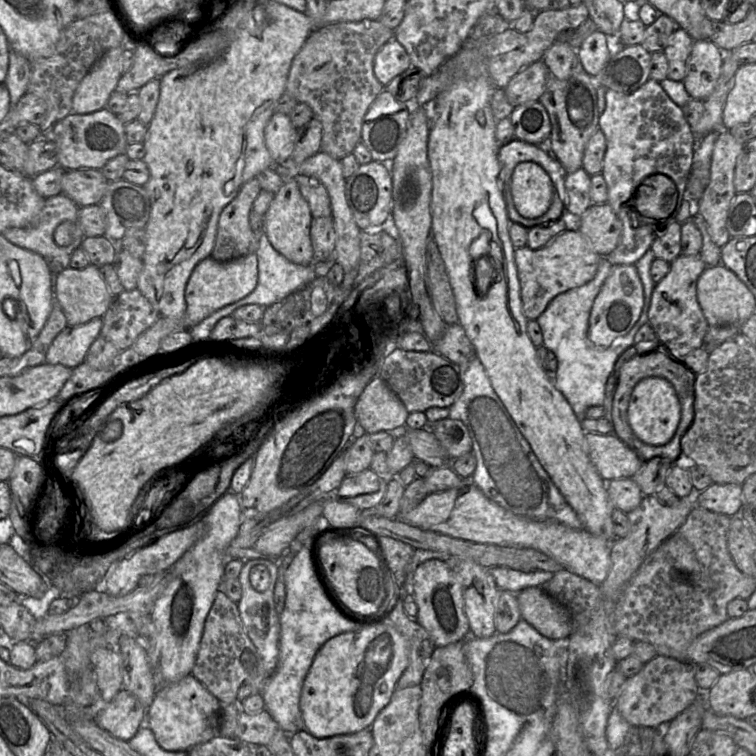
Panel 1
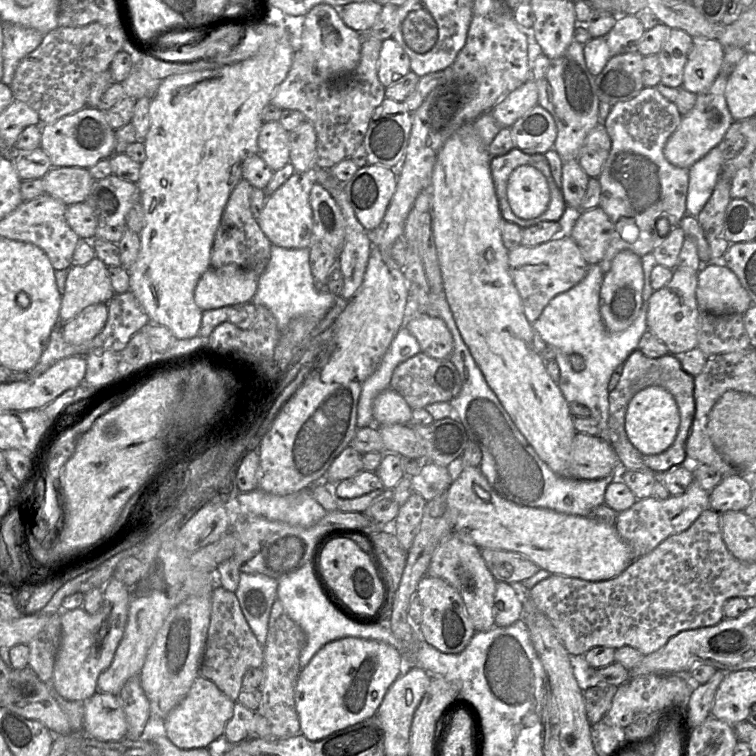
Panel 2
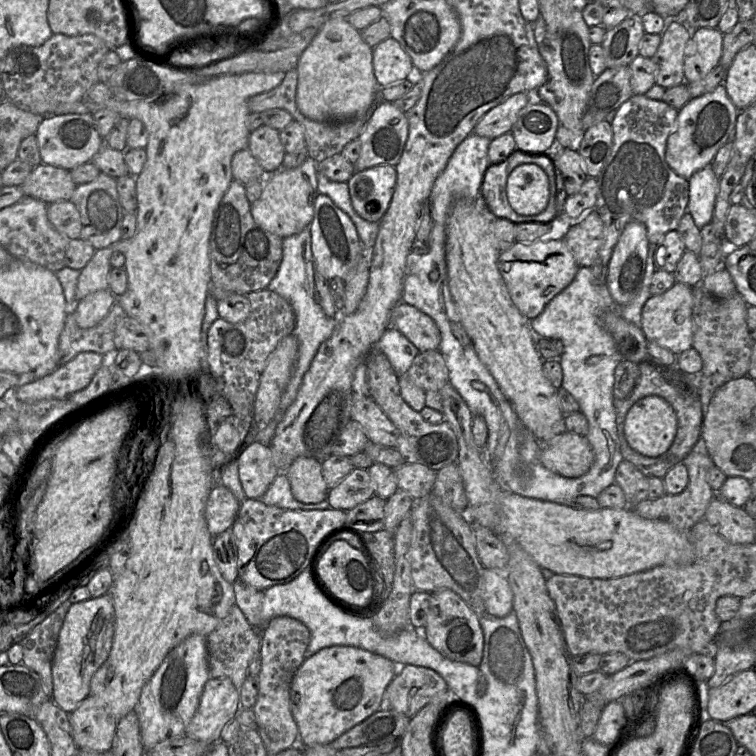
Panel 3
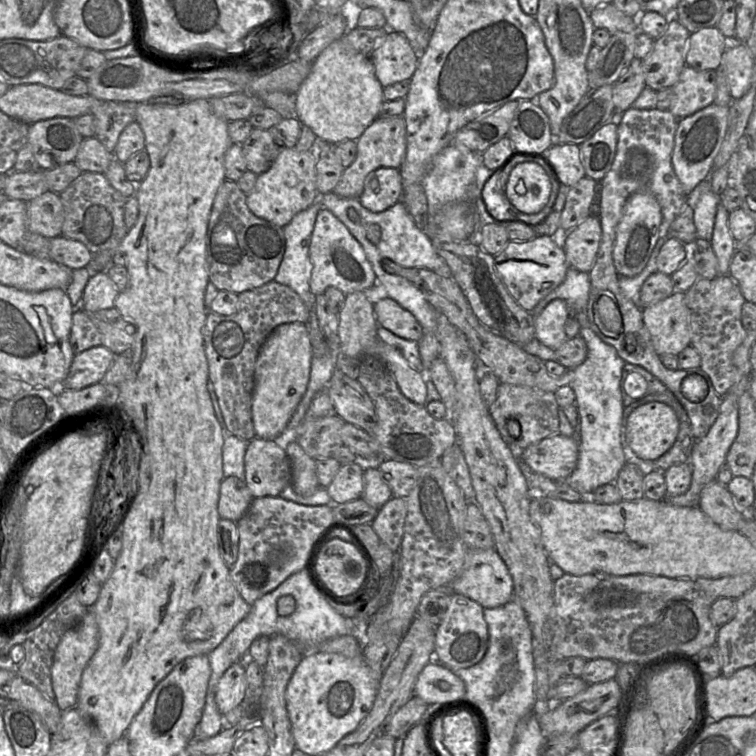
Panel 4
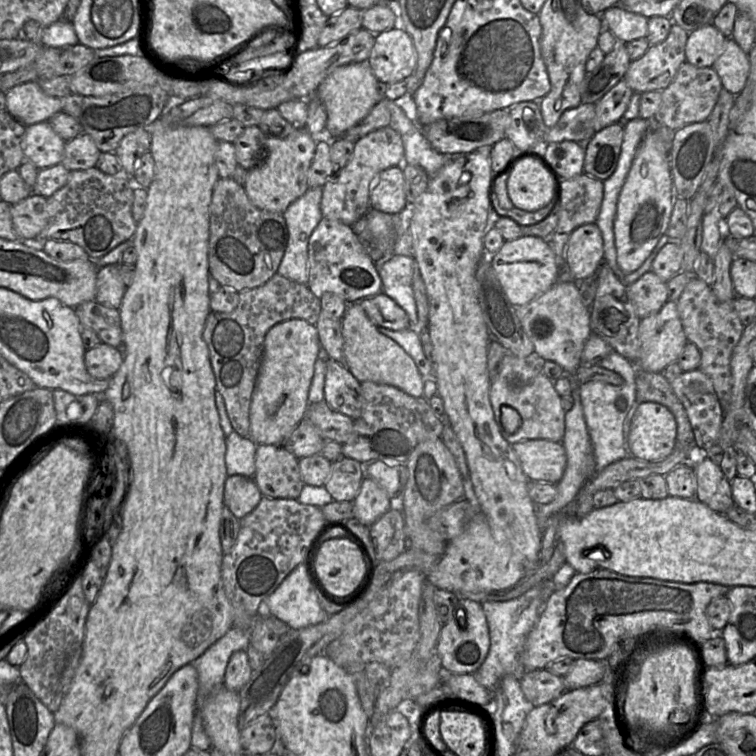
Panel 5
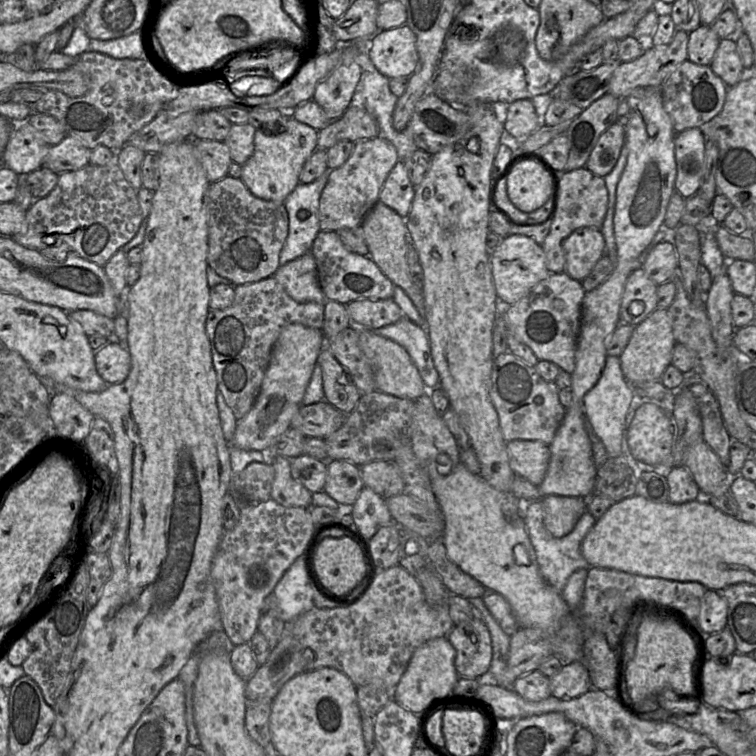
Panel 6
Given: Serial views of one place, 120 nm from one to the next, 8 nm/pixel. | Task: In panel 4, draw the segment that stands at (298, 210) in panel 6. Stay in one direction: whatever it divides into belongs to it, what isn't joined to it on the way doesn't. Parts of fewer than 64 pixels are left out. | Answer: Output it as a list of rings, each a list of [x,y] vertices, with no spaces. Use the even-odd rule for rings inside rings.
[[[314,202],[307,209],[297,213],[283,227],[285,252],[274,281],[294,290],[309,310],[314,310],[316,297],[310,289],[312,263],[309,255],[311,235],[316,217],[323,208],[320,202]]]

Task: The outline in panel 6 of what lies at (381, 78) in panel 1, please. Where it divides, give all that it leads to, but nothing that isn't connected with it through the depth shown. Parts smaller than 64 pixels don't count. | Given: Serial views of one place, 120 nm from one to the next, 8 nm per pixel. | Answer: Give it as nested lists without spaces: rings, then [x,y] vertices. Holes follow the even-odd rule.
[[[406,24],[377,30],[370,37],[369,58],[374,67],[388,79],[411,77],[419,62],[415,33]]]

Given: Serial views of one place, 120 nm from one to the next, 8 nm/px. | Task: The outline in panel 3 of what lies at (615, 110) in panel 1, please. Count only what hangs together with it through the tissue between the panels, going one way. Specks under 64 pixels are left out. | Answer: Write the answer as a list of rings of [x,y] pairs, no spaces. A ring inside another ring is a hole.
[[[638,94],[632,95],[616,110],[611,123],[612,151],[596,178],[598,195],[595,209],[604,223],[604,242],[590,267],[596,284],[606,285],[614,247],[628,223],[642,222],[646,226],[649,243],[658,245],[668,232],[677,230],[687,211],[689,182],[671,169],[665,159],[667,139],[676,128],[678,112],[662,100]]]

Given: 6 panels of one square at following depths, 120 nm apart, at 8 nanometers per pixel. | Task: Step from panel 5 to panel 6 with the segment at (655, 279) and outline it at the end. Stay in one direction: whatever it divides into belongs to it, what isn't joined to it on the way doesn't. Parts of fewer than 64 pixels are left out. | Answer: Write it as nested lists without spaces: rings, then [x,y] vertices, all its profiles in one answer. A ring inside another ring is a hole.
[[[643,268],[633,270],[624,287],[619,311],[620,322],[637,325],[645,320],[657,308],[658,286]]]

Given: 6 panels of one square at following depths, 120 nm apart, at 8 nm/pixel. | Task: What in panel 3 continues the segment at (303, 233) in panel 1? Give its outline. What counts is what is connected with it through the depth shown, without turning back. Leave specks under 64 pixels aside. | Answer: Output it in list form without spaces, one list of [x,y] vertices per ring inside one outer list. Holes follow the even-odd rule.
[[[310,157],[299,167],[280,168],[273,173],[266,173],[262,194],[250,206],[254,221],[280,238],[297,234],[310,226],[314,217],[315,200],[319,194],[317,173],[318,163]]]

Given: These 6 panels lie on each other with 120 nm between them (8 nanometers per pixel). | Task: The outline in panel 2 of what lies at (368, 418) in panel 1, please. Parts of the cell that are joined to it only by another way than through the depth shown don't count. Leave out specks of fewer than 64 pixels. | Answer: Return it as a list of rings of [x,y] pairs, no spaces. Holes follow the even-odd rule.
[[[387,388],[373,402],[373,419],[376,425],[412,424],[412,408],[400,394]]]

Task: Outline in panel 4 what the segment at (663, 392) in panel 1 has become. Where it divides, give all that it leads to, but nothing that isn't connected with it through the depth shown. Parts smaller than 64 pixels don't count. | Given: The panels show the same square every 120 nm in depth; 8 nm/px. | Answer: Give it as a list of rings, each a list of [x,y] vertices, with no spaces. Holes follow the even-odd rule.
[[[652,401],[635,408],[626,425],[626,440],[633,455],[652,464],[674,444],[679,431],[675,411],[665,403]]]

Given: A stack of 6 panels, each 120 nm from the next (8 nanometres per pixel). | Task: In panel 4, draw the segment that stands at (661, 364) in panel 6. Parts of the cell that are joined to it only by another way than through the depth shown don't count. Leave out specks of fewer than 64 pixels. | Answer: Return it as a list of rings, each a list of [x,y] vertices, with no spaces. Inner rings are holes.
[[[674,292],[667,298],[642,307],[643,322],[658,355],[676,355],[690,344],[689,309],[685,293]]]

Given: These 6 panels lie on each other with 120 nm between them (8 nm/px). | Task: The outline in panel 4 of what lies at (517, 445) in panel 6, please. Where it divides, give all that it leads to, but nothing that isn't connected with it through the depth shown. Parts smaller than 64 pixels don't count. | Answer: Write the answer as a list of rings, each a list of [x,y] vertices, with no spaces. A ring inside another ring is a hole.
[[[557,433],[525,448],[522,460],[536,473],[563,481],[575,470],[579,445],[573,437]]]

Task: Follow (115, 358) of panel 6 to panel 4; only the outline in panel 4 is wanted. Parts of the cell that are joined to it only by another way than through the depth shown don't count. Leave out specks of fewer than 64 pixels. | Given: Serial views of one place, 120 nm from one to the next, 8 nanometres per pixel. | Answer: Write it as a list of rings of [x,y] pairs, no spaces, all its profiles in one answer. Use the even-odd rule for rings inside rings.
[[[103,345],[84,350],[74,356],[67,377],[59,390],[79,390],[99,383],[111,366],[115,354]]]

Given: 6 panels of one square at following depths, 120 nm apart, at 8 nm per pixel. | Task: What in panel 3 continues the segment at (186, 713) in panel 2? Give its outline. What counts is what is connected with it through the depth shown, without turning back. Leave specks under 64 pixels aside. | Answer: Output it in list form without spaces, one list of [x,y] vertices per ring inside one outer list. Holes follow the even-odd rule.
[[[209,678],[184,735],[205,743],[220,741],[222,729],[240,711],[239,690],[229,678]]]

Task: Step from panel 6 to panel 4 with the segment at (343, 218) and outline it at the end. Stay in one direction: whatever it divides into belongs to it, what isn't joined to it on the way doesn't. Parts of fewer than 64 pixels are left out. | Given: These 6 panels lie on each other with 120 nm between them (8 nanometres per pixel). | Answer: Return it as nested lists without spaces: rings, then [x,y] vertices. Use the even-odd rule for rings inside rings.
[[[404,116],[377,118],[357,140],[357,155],[354,162],[345,168],[333,192],[345,198],[361,196],[368,174],[378,168],[400,169],[406,154],[406,125]]]

